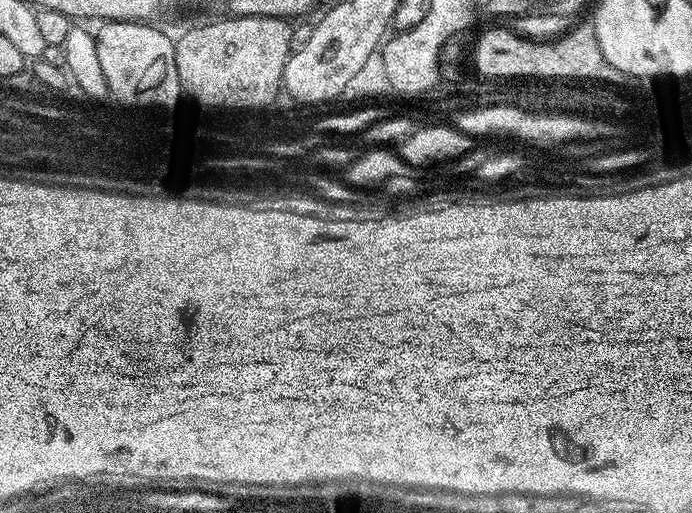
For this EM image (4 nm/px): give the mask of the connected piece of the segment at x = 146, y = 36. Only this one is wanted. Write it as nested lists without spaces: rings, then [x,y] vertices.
[[[110,20],[95,29],[98,63],[106,74],[111,99],[121,100],[121,105],[156,110],[152,108],[172,108],[182,100],[173,37],[152,27],[156,26],[148,22]]]

